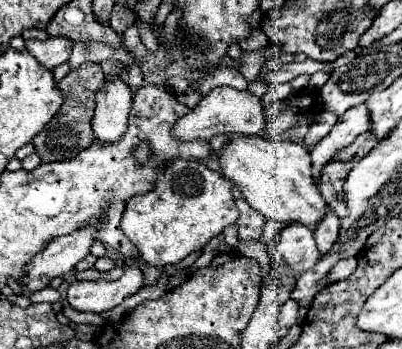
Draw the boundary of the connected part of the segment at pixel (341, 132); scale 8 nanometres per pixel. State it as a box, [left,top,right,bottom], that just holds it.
[311,104,371,178]

